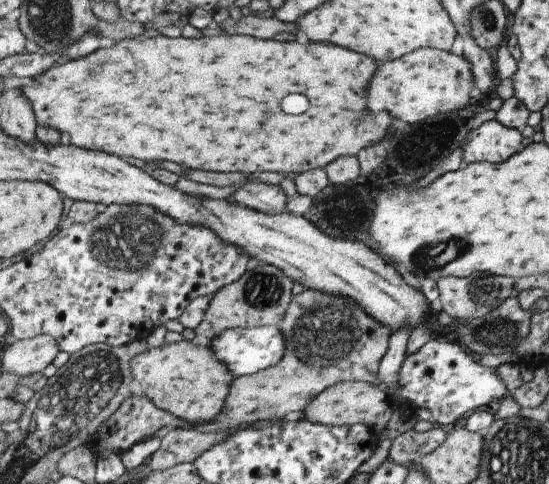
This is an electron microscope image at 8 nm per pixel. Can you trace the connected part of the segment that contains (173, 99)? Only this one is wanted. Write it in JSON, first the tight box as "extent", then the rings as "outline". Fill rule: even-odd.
{"extent":[23,34,481,174],"outline":[[[222,34],[212,37],[202,37],[202,39],[188,39],[188,37],[178,37],[172,39],[166,35],[156,37],[125,38],[116,41],[111,48],[102,48],[92,55],[69,61],[60,67],[53,67],[38,77],[38,85],[23,87],[24,95],[32,101],[39,125],[44,127],[54,127],[60,129],[62,133],[72,135],[71,143],[88,149],[100,149],[108,153],[116,153],[124,159],[142,159],[142,161],[174,161],[180,165],[186,165],[190,169],[206,169],[206,171],[246,171],[251,173],[266,173],[266,171],[275,171],[278,173],[303,174],[318,168],[327,168],[328,165],[338,161],[340,157],[359,156],[364,149],[380,145],[387,141],[385,137],[389,134],[390,127],[395,122],[394,119],[401,119],[403,123],[416,123],[416,121],[427,120],[440,113],[461,113],[465,115],[481,98],[478,95],[476,84],[475,66],[472,65],[472,59],[463,55],[456,55],[452,51],[436,48],[420,48],[415,52],[409,53],[408,57],[402,57],[396,61],[390,60],[390,63],[384,65],[384,69],[378,71],[376,59],[366,57],[364,53],[348,51],[338,45],[330,45],[326,42],[311,42],[310,44],[300,43],[300,41],[279,41],[270,39],[262,41],[258,37],[246,35]],[[290,93],[304,93],[310,97],[312,107],[304,115],[288,115],[282,109],[282,99],[286,99]]]}

